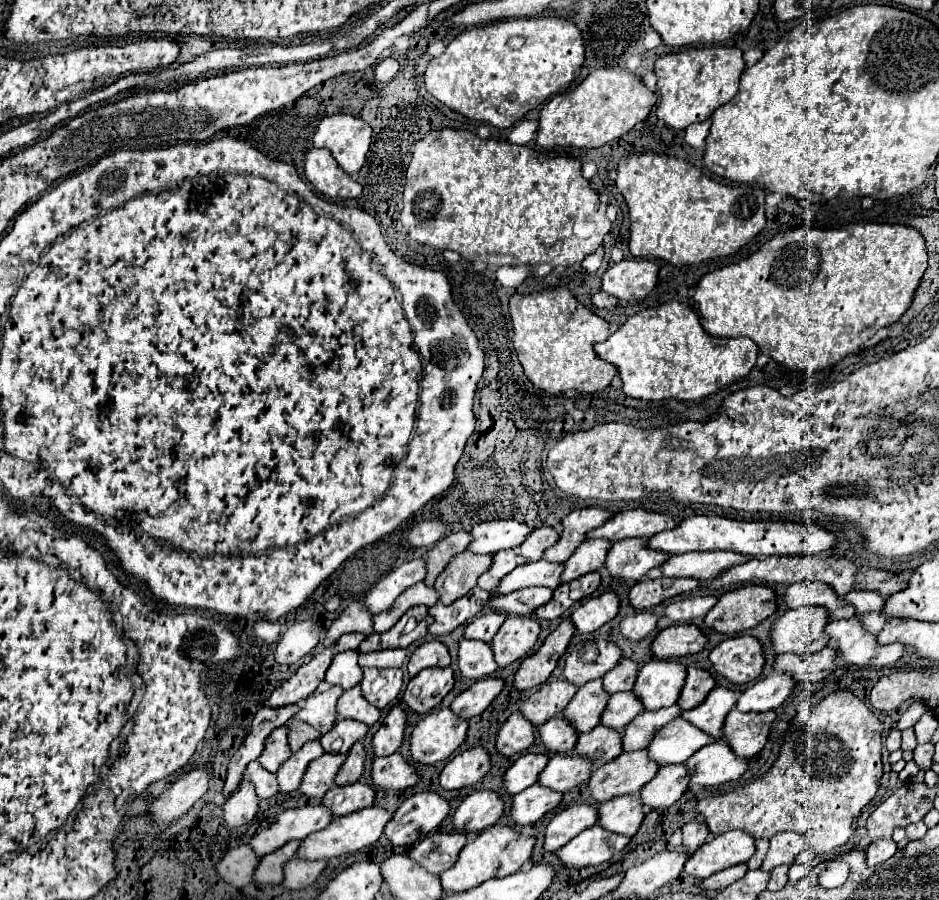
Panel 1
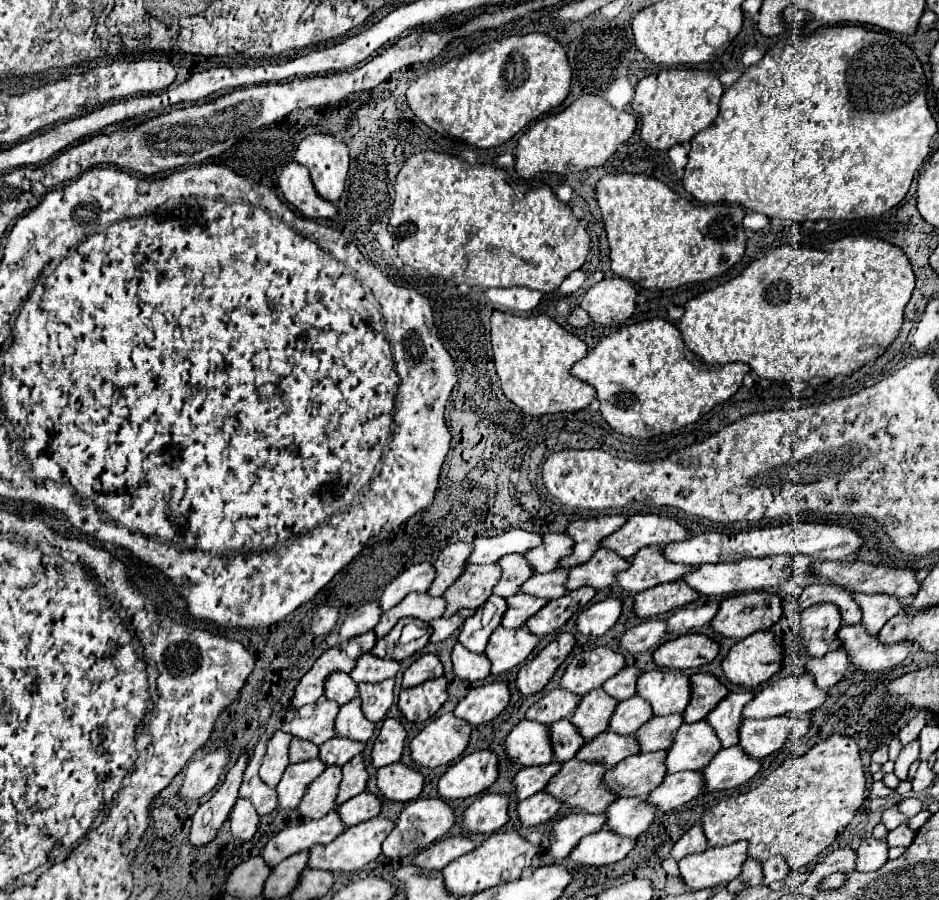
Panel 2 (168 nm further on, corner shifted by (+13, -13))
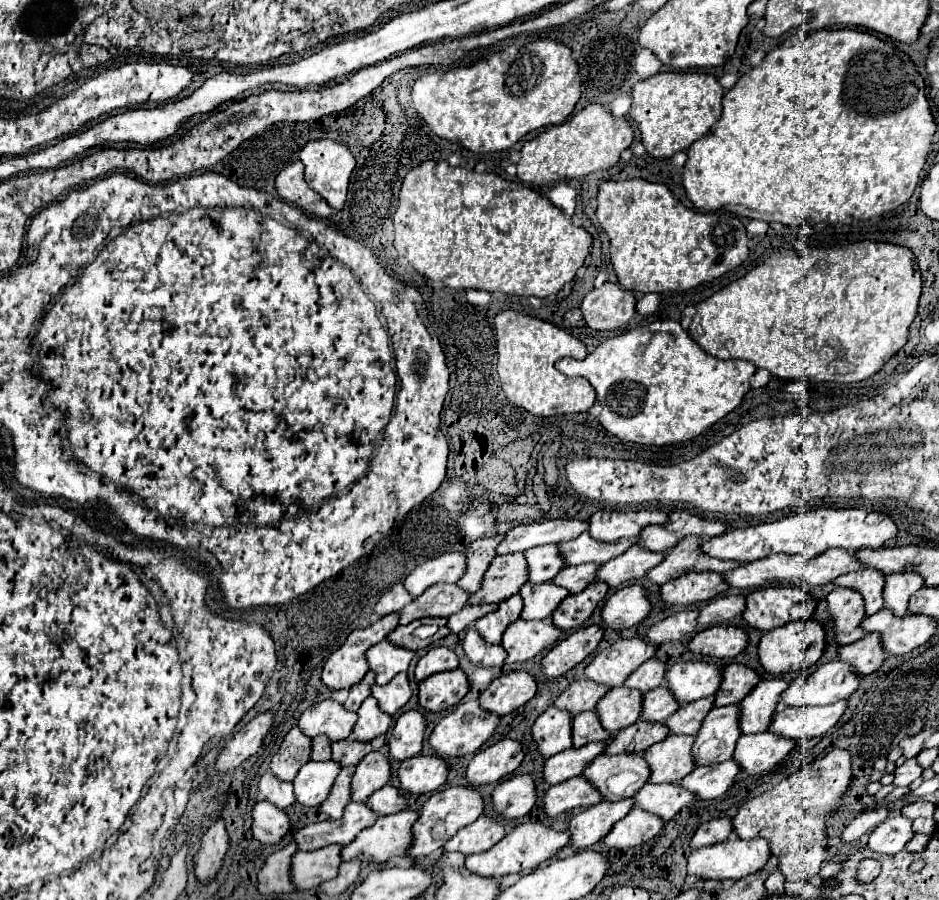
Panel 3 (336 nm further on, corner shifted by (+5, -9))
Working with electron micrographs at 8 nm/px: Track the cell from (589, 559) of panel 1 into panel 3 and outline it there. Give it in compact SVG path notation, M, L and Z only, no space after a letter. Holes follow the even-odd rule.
M633 545L623 555L601 565L595 573L595 579L607 583L609 587L619 587L627 581L641 579L651 567L661 563L661 557L663 553L651 553L651 551L639 549L639 545Z

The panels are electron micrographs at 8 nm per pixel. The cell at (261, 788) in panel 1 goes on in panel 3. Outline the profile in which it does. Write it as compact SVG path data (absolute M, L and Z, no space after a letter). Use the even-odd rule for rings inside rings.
M271 771L263 773L263 777L259 779L259 793L263 799L267 799L269 803L273 803L279 809L285 809L295 803L293 783L285 783L285 781L277 779Z

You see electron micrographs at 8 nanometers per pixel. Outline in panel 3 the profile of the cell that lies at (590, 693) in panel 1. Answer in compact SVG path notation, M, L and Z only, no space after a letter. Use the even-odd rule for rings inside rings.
M627 687L609 689L595 707L601 725L609 733L633 725L639 719L639 711L641 711L641 693Z

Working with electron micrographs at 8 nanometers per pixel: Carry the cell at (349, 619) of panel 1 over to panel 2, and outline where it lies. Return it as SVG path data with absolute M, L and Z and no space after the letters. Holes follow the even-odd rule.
M371 601L371 603L361 605L355 613L351 613L343 621L343 625L339 629L339 639L349 641L351 637L357 637L357 635L363 635L363 633L371 631L379 623L381 615L383 615L383 611L381 611L379 601Z

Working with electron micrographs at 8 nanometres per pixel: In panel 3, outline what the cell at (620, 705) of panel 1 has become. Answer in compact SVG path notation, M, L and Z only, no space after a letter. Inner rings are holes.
M661 685L643 695L641 721L663 723L677 709L679 709L679 705L677 705L677 701L673 701L673 695L669 693L669 689L665 689L665 685Z

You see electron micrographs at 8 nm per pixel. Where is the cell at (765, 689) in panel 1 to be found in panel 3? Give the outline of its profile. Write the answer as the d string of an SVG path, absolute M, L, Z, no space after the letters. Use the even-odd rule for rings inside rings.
M829 661L819 665L815 673L791 681L781 693L779 703L787 707L805 705L831 705L847 699L859 685L859 677L853 673L849 663Z

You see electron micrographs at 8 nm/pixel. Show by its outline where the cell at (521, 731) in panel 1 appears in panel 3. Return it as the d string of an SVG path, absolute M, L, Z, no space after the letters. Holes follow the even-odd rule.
M549 707L543 715L539 715L535 719L535 723L531 727L531 735L537 745L537 751L545 759L549 759L549 757L573 747L571 715L557 707Z

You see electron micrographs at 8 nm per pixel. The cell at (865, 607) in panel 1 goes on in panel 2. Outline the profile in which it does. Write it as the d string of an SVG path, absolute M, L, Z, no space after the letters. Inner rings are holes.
M857 593L855 599L863 611L861 621L867 627L867 633L871 633L871 635L877 635L881 631L881 627L903 609L901 599L887 595L887 593L873 593L873 595Z

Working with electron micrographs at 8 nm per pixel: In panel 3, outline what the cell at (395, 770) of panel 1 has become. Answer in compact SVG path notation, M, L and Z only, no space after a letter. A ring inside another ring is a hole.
M417 755L413 759L405 759L399 767L399 783L403 791L413 795L431 793L441 787L447 779L447 763L441 757Z

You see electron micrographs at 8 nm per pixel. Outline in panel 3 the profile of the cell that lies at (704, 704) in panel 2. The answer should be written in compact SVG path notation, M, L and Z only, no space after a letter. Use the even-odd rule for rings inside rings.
M731 663L723 667L721 677L723 677L721 685L715 693L715 707L739 703L759 683L757 673L739 663Z

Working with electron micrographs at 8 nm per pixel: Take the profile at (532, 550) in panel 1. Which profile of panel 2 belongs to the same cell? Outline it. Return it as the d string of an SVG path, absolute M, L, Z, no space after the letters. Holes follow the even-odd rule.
M547 533L543 535L543 543L537 549L529 549L525 557L535 573L549 573L559 569L559 561L573 551L573 543L569 533Z

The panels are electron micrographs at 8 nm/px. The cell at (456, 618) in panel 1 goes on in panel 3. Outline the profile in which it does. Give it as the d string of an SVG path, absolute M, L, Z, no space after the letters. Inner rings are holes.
M465 605L459 613L449 617L447 627L451 633L461 633L467 627L471 627L479 617L483 617L495 609L497 609L497 605Z

